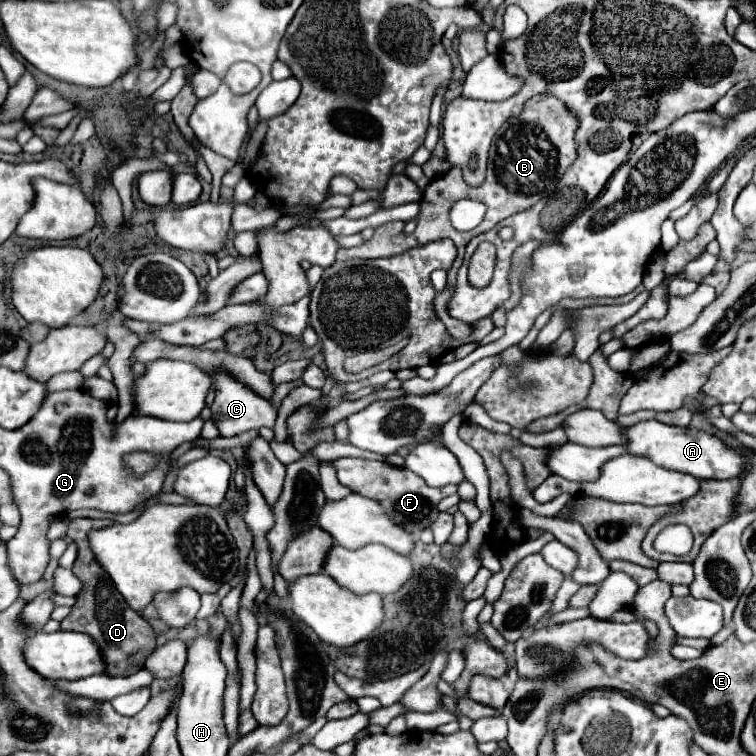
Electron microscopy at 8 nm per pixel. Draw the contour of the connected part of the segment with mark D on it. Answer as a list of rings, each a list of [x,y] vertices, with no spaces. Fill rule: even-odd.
[[[73,519],[69,523],[67,537],[71,537],[77,545],[77,559],[75,559],[71,571],[79,577],[83,587],[77,595],[75,605],[71,607],[71,613],[61,621],[61,629],[79,631],[79,633],[87,633],[89,637],[93,637],[93,641],[99,645],[103,661],[105,661],[105,675],[127,677],[131,673],[137,673],[143,667],[143,663],[129,665],[127,659],[133,653],[149,655],[155,649],[155,633],[153,633],[151,625],[137,611],[133,611],[121,599],[117,599],[117,589],[113,587],[113,583],[109,583],[109,575],[105,575],[105,571],[101,571],[101,567],[97,567],[97,563],[93,563],[93,553],[89,551],[85,535],[91,529],[105,527],[109,523],[111,523],[109,519]],[[145,635],[147,635],[147,645],[143,643]]]

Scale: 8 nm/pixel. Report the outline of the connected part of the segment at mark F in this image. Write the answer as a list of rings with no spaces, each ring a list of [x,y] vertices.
[[[343,457],[343,459],[333,461],[333,465],[337,469],[337,479],[341,485],[349,487],[357,495],[365,495],[365,497],[377,501],[385,509],[387,517],[393,519],[393,523],[397,523],[399,527],[403,527],[405,531],[409,531],[413,535],[417,535],[423,529],[433,525],[437,515],[441,513],[437,509],[437,505],[443,497],[457,493],[455,485],[445,485],[445,487],[437,487],[437,489],[429,487],[413,471],[409,471],[405,467],[391,467],[385,461],[367,461],[367,459]]]

